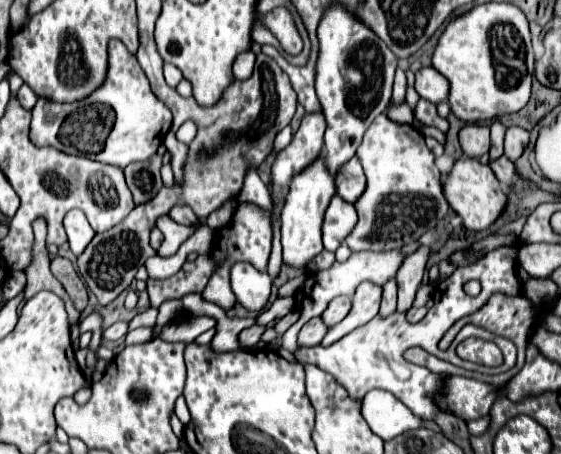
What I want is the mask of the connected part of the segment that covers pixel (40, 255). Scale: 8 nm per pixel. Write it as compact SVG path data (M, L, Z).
M39 220L35 226L35 248L33 248L33 264L25 270L27 274L27 288L25 288L25 298L35 296L41 290L51 290L63 300L71 300L57 280L55 286L55 276L49 270L49 258L47 258L46 248L47 226L45 220Z

